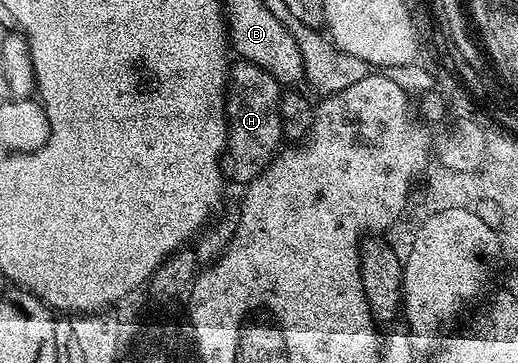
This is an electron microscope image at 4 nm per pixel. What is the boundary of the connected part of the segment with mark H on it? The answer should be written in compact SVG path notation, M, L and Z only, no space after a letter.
M247 59L232 62L227 77L227 144L223 150L224 180L252 183L268 167L284 142L279 112L281 85L268 71Z

